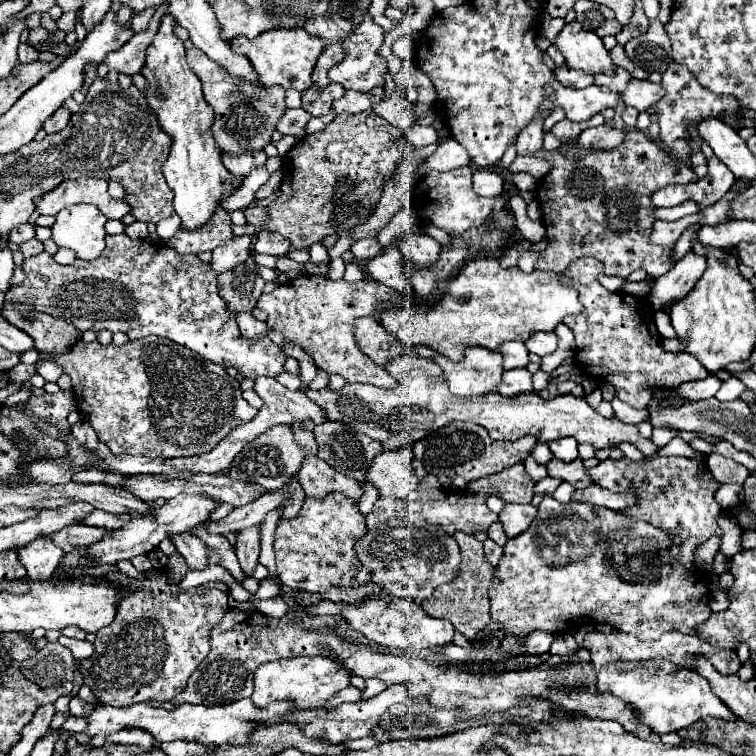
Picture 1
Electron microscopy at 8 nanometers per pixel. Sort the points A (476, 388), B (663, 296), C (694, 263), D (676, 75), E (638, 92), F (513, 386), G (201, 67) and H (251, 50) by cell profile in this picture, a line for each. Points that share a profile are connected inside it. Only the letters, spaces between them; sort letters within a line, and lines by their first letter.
A
B C
D
E
F
G
H

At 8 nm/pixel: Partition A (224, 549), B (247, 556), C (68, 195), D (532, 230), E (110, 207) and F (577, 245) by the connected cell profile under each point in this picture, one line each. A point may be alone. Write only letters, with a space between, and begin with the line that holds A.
A
B
C E
D
F

